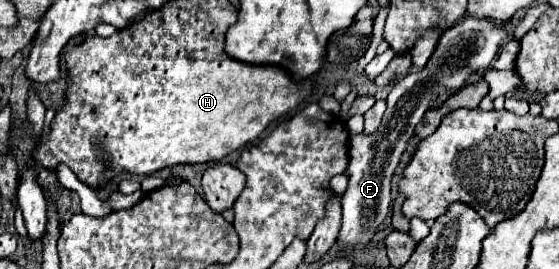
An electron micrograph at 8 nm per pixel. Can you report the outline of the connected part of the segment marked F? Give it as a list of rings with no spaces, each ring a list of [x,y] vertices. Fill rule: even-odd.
[[[466,18],[458,22],[456,28],[450,28],[440,36],[440,42],[424,70],[408,74],[392,86],[386,98],[388,108],[384,112],[378,130],[372,134],[350,136],[348,190],[342,196],[342,226],[336,238],[338,250],[354,252],[354,250],[364,250],[370,244],[372,236],[376,234],[376,230],[390,212],[390,200],[392,200],[390,182],[396,172],[396,166],[400,164],[408,140],[414,136],[416,124],[422,120],[424,112],[428,112],[432,96],[446,88],[460,88],[472,72],[490,68],[504,38],[506,30],[502,26],[494,26],[488,20]]]

